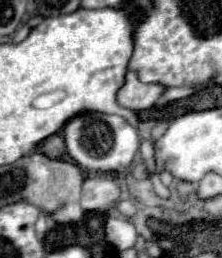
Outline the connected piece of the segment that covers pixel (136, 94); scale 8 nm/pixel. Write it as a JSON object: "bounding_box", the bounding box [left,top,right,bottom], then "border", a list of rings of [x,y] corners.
{"bounding_box":[118,72,166,110],"border":[[[134,72],[126,74],[126,80],[122,84],[122,88],[118,90],[118,104],[122,108],[130,108],[130,110],[148,110],[150,106],[154,106],[156,98],[160,98],[160,94],[166,88],[160,84],[144,84],[136,78]]]}

